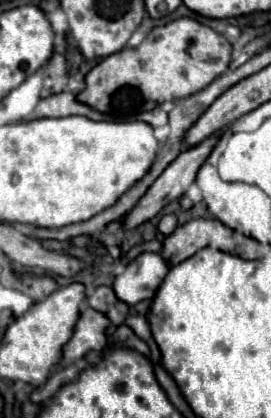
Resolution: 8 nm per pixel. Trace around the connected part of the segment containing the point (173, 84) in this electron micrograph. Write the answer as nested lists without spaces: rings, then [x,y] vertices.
[[[180,17],[174,19],[166,25],[154,27],[148,37],[134,49],[124,49],[120,53],[114,53],[112,57],[106,57],[100,61],[88,75],[86,75],[86,89],[78,95],[78,99],[96,111],[110,113],[116,121],[122,121],[124,115],[132,117],[142,111],[150,111],[156,105],[162,105],[164,101],[176,101],[184,99],[192,93],[202,91],[206,85],[210,85],[218,75],[222,75],[232,59],[232,45],[230,41],[222,35],[210,29],[208,25],[202,25],[196,19],[190,17]]]

